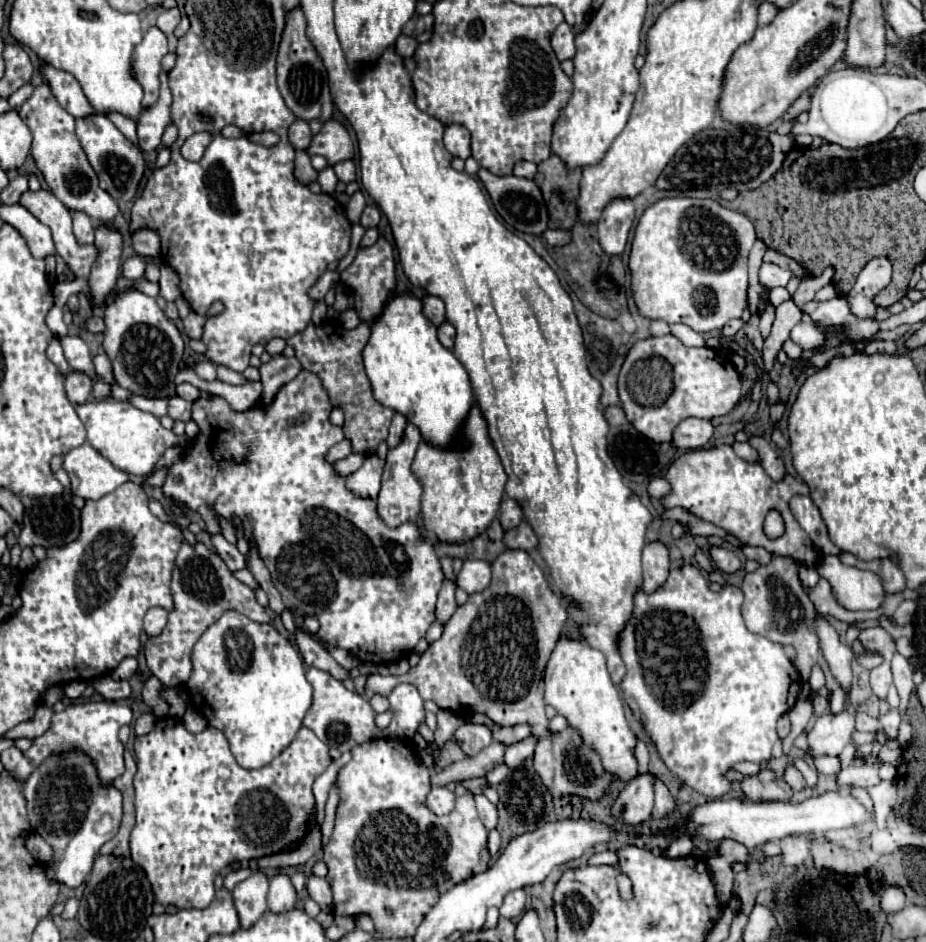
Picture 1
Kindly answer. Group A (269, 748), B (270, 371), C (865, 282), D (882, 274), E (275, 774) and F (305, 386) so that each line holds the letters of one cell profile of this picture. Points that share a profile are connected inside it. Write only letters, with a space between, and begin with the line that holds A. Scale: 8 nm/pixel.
A
B
C D
E
F

